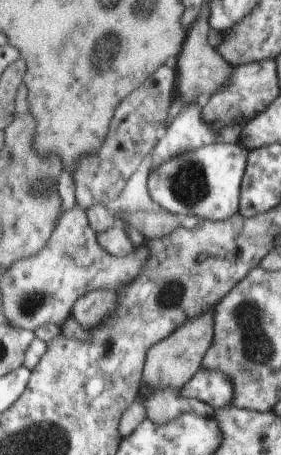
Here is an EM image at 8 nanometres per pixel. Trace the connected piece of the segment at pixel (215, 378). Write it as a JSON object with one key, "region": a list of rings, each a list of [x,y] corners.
{"region":[[[201,368],[191,381],[187,381],[181,391],[183,395],[199,399],[201,403],[207,404],[213,410],[231,406],[233,395],[235,395],[233,381],[225,373]]]}

